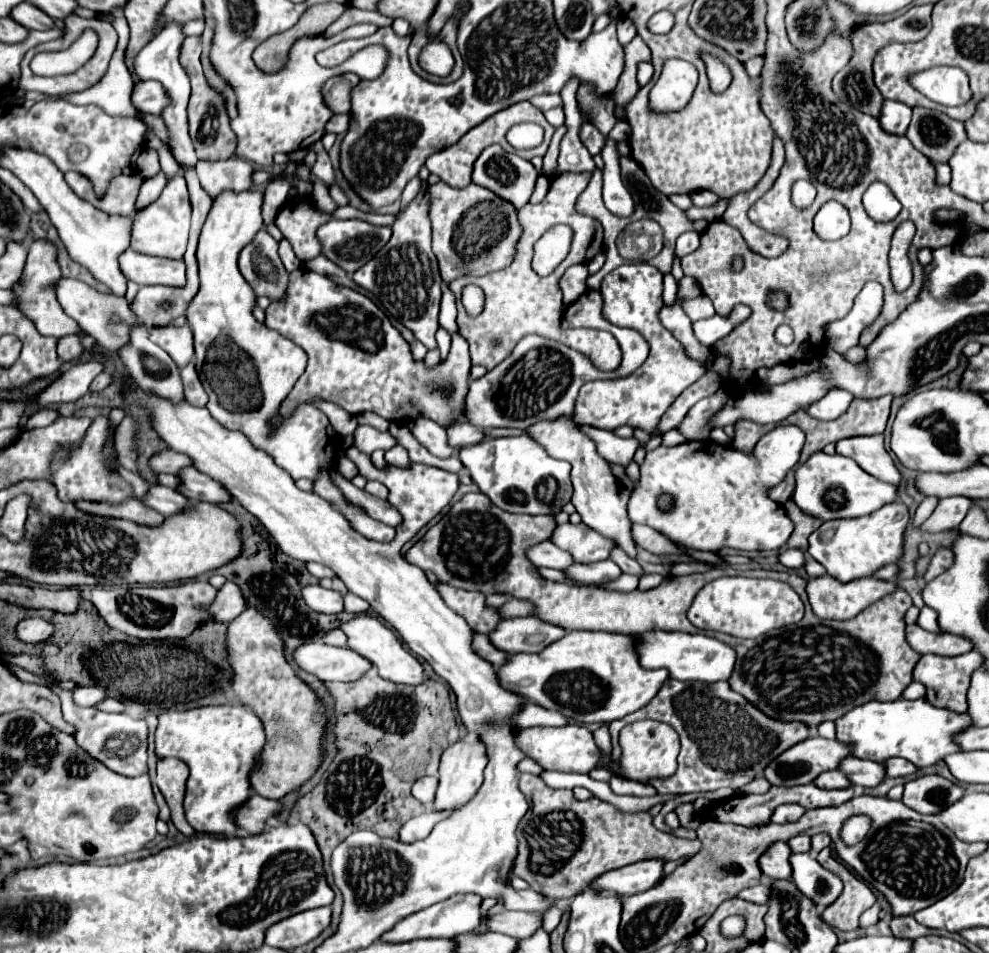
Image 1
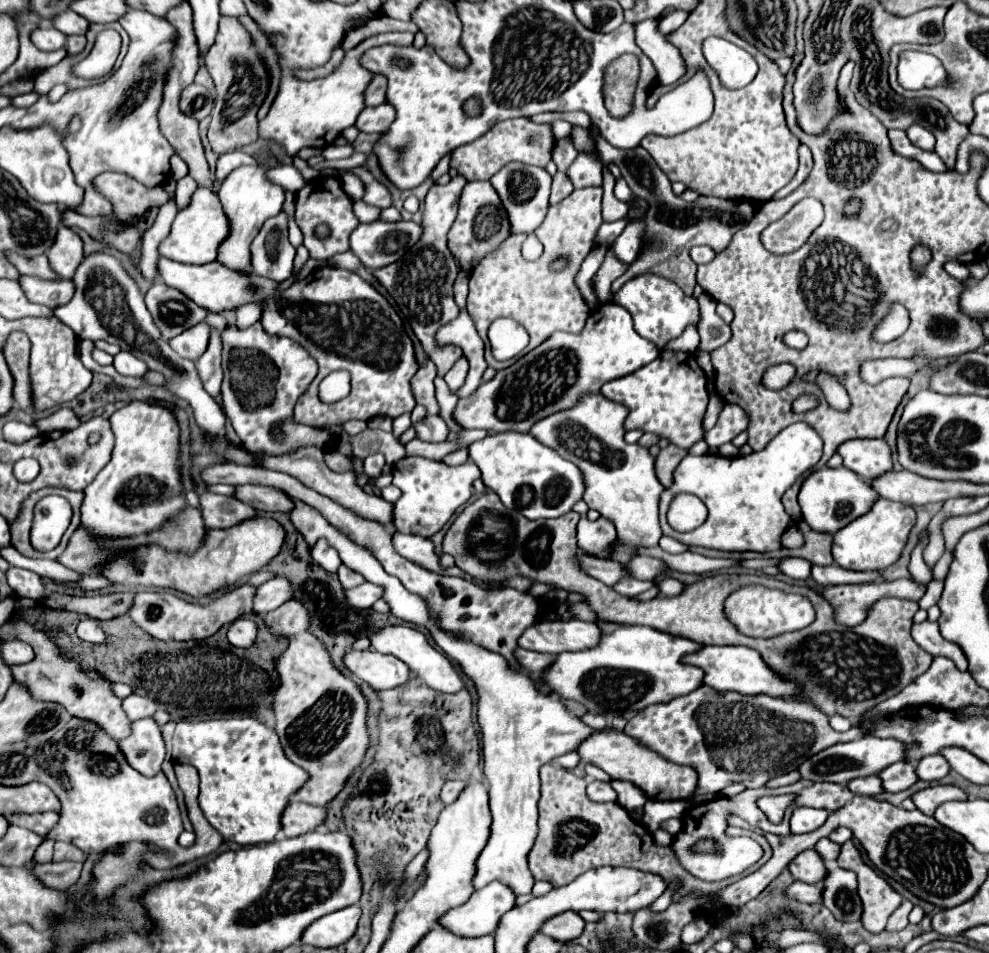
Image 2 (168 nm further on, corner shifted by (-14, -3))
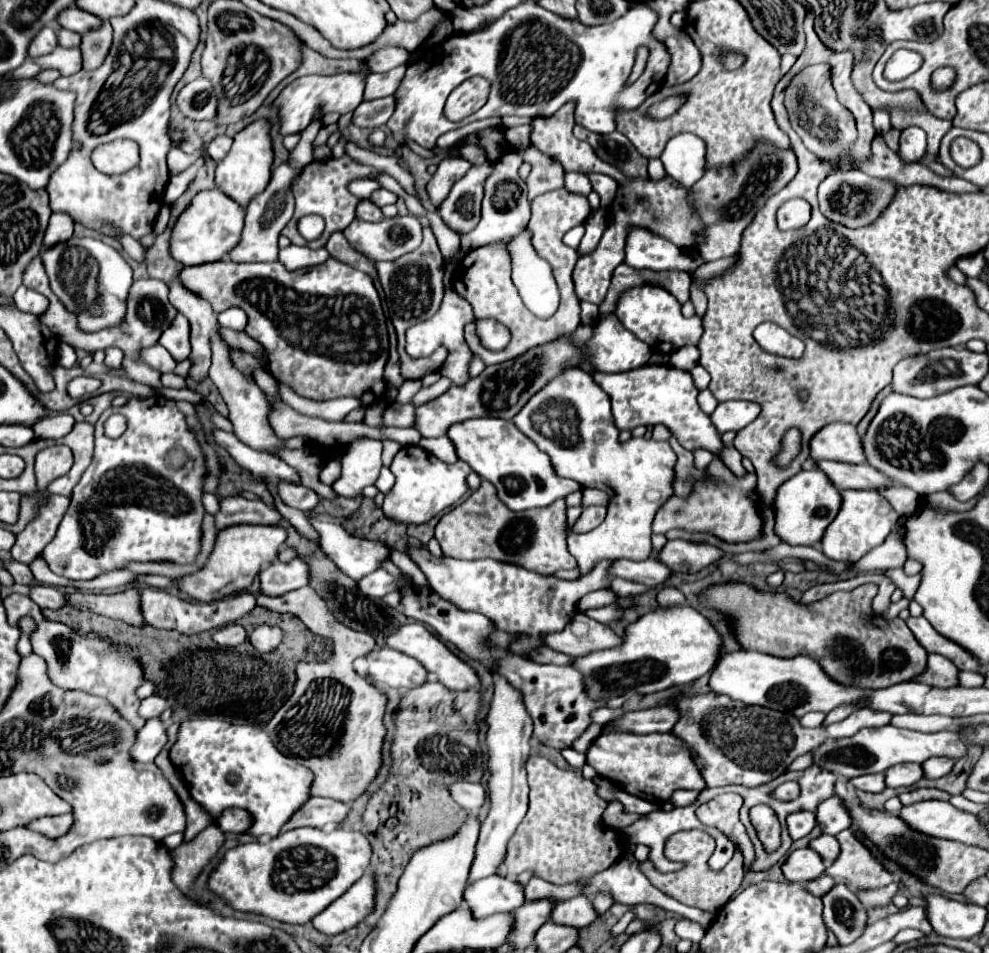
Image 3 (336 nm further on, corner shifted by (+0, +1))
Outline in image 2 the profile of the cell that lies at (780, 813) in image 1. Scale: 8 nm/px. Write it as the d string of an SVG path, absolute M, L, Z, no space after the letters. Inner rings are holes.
M796 808L794 814L792 814L792 818L790 818L792 834L806 834L806 832L812 832L812 830L820 828L826 818L828 818L828 812L826 812L826 810Z

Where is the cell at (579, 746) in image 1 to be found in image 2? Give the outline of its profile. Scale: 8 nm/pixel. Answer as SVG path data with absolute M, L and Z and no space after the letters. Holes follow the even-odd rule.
M598 732L584 740L578 748L582 764L592 762L602 768L612 780L628 780L638 786L650 800L688 800L698 784L698 774L690 766L680 766L646 746L640 746L636 738L624 732Z

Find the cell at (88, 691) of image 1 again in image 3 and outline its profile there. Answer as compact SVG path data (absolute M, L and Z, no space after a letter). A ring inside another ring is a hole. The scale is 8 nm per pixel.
M150 696L150 698L140 700L138 714L140 714L142 718L156 718L164 708L166 708L166 700L164 700L164 698L160 698L160 696Z

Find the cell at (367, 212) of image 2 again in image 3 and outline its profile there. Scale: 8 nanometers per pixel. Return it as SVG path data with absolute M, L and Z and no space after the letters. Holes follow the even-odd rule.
M360 200L356 206L356 218L362 218L366 222L378 222L384 216L376 204L372 204L370 200Z

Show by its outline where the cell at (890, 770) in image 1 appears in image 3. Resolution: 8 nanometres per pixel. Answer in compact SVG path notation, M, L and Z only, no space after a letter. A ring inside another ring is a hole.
M928 758L922 762L922 770L926 778L942 778L946 776L954 766L954 760L950 758Z

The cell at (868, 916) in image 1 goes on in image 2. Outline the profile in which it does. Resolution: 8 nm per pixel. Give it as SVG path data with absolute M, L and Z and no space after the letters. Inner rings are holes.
M904 900L888 918L888 924L886 924L886 930L902 930L906 924L908 924L908 914L912 910L912 902L910 900Z

